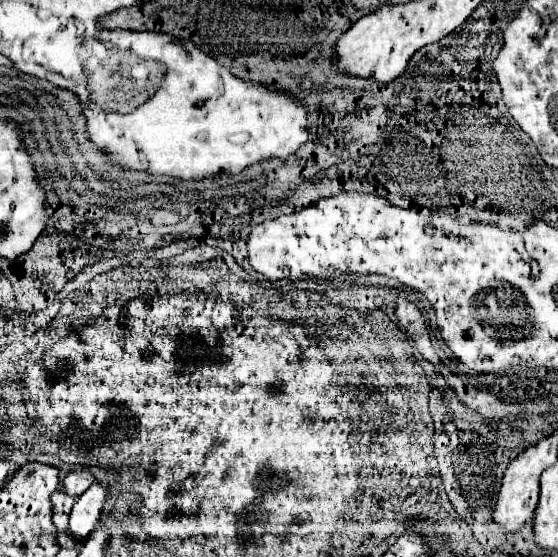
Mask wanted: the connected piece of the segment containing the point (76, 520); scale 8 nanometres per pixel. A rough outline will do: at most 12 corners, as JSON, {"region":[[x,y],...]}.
{"region":[[93,483],[73,505],[67,535],[85,541],[99,523],[107,489]]}

